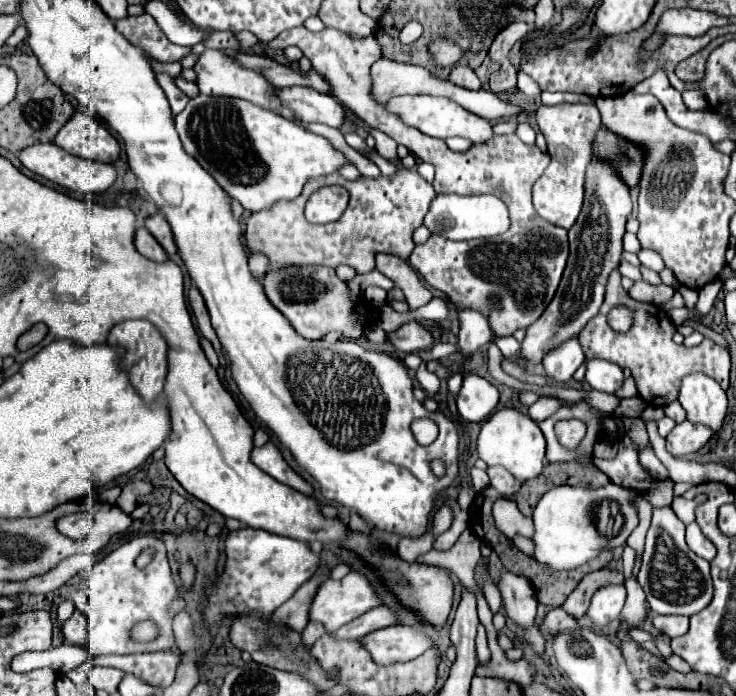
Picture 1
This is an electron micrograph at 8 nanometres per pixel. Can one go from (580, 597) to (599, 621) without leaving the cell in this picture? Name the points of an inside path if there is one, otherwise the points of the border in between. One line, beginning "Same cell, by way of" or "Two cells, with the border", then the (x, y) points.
Two cells, with the border (586, 614), (593, 594), (599, 588), (609, 584), (624, 585)

